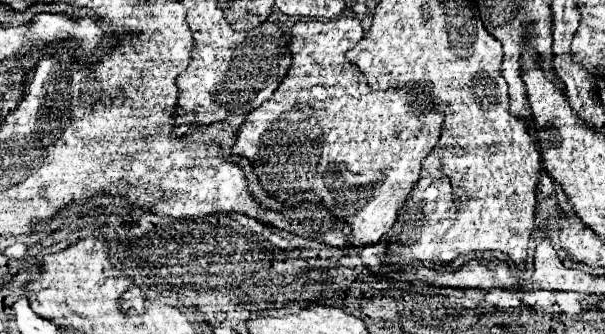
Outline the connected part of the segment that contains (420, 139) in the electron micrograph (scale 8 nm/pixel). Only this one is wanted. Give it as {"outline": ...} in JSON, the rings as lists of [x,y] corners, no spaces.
{"outline":[[[340,16],[328,22],[298,20],[290,34],[294,64],[286,74],[286,80],[274,90],[274,96],[254,112],[246,114],[246,122],[236,136],[232,154],[256,162],[254,170],[266,174],[250,180],[250,190],[262,204],[266,204],[266,208],[290,208],[304,200],[320,200],[334,212],[334,216],[352,226],[350,244],[376,244],[394,226],[398,210],[420,180],[422,160],[436,146],[442,132],[442,110],[428,102],[430,94],[426,90],[406,90],[404,86],[388,90],[370,88],[366,76],[344,58],[346,50],[356,46],[364,36],[356,18]]]}

